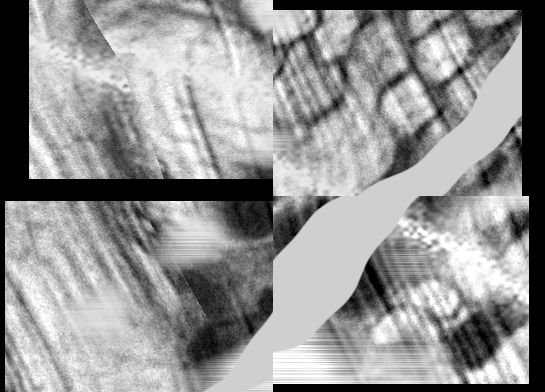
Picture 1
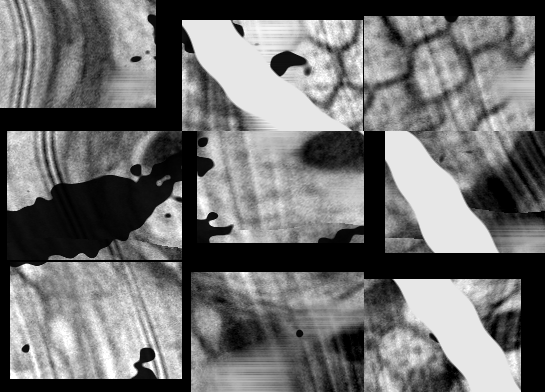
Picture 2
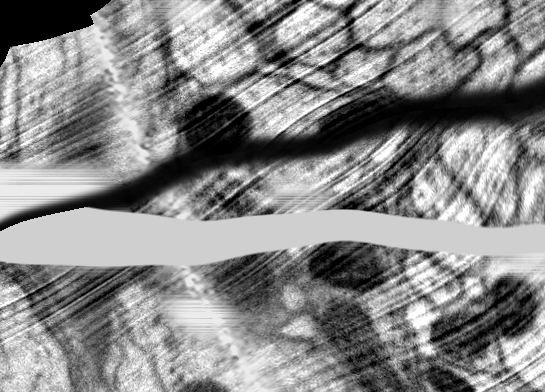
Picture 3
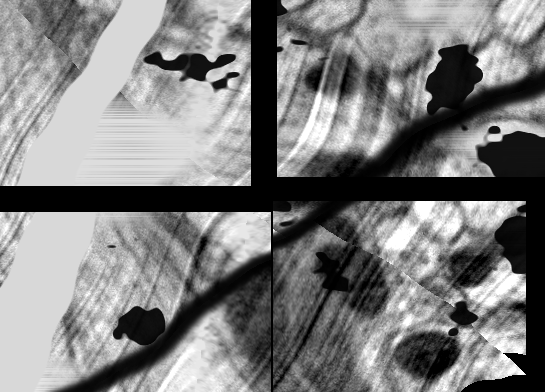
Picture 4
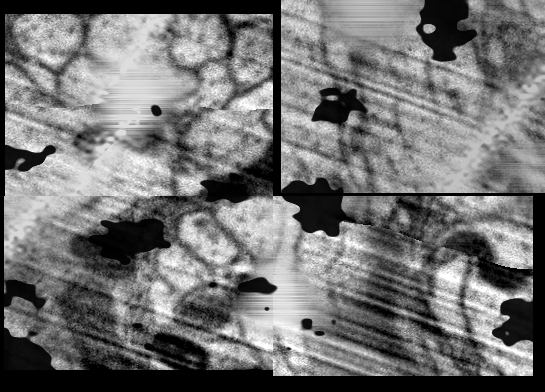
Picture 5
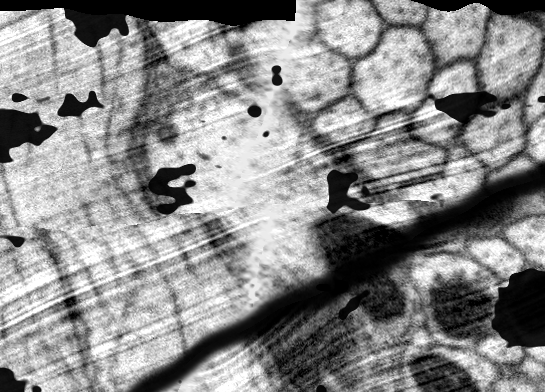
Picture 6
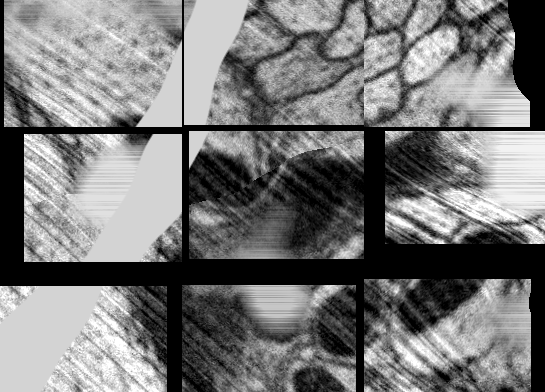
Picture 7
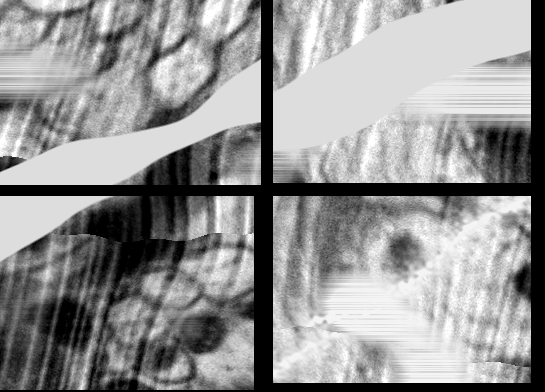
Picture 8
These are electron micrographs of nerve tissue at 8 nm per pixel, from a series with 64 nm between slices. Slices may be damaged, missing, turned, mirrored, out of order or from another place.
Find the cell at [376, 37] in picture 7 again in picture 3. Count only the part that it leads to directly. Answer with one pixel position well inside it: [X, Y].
[530, 6]

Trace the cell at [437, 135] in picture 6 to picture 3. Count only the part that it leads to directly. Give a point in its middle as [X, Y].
[473, 6]

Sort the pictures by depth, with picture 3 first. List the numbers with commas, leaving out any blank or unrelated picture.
3, 5, 2, 8, 4, 1, 6, 7

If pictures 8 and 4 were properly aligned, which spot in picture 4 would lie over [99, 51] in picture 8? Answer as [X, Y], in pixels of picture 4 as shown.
[415, 35]

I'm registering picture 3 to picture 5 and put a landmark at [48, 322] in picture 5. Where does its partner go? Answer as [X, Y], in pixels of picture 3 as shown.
[307, 348]

